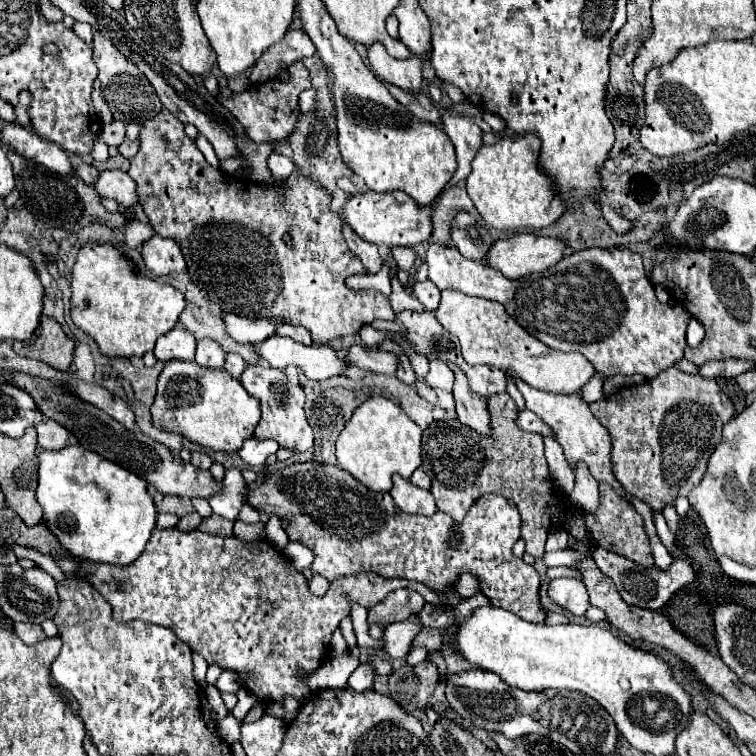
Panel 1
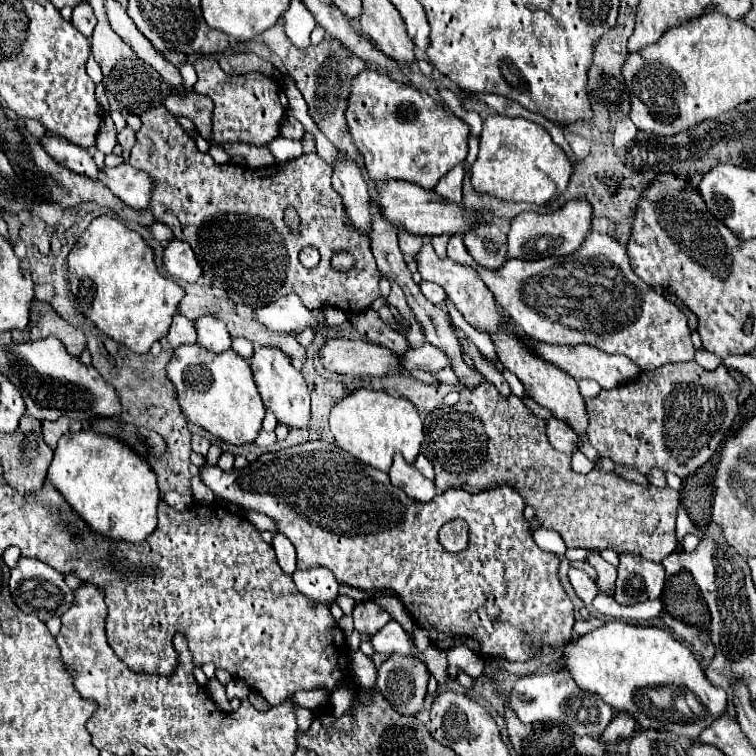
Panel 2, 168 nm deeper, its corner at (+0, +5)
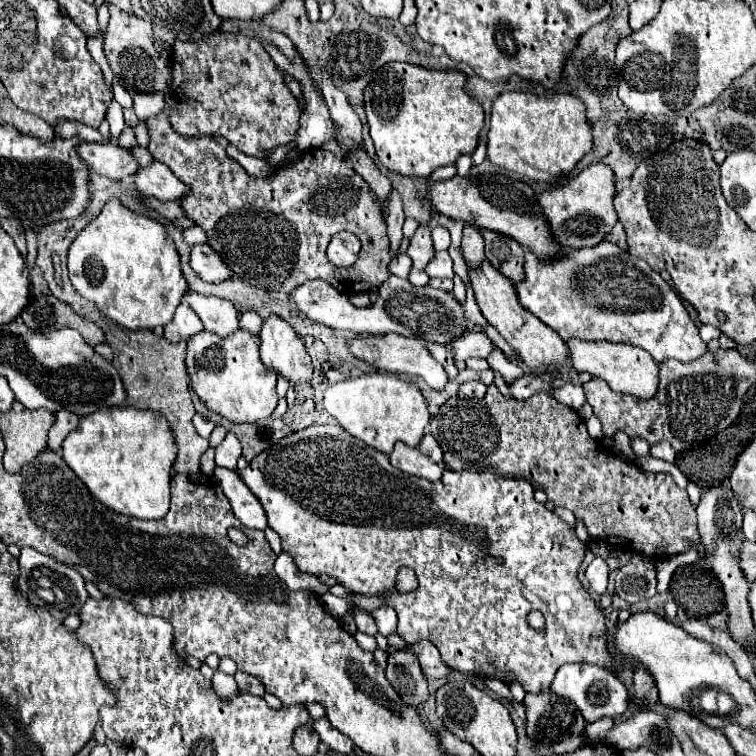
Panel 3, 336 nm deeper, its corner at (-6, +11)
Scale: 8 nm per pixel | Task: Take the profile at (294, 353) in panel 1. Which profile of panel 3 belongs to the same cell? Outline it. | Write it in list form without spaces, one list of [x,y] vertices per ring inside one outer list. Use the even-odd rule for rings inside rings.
[[[387,333],[387,335],[359,335],[355,339],[351,339],[349,343],[351,351],[355,357],[371,363],[375,369],[381,371],[389,371],[389,373],[409,373],[409,375],[419,375],[427,381],[427,385],[435,391],[441,391],[447,383],[447,373],[443,369],[443,365],[429,353],[427,343],[423,339],[409,339],[397,333]]]

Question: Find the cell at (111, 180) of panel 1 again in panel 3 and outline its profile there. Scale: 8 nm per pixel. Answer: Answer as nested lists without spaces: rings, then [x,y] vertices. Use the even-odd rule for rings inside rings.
[[[159,161],[141,167],[135,175],[135,185],[139,193],[159,201],[179,201],[189,193],[189,185],[183,185],[183,181],[179,181],[171,169]]]

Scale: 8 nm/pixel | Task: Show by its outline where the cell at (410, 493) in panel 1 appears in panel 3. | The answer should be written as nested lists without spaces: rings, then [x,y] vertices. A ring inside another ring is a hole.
[[[395,443],[393,453],[389,455],[391,465],[395,465],[397,469],[417,475],[417,477],[425,477],[431,481],[439,481],[441,473],[443,473],[443,465],[433,463],[429,457],[425,457],[417,447],[409,447],[405,443]]]

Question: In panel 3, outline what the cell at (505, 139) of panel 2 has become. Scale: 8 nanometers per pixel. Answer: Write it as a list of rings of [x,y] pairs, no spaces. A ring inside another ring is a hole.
[[[505,91],[497,95],[491,109],[491,121],[489,121],[489,143],[487,143],[487,157],[491,163],[519,173],[523,179],[535,179],[535,181],[555,181],[561,175],[571,173],[571,169],[579,163],[579,159],[589,153],[593,135],[591,135],[591,123],[585,113],[583,101],[579,97],[571,95],[571,101],[561,101],[559,93],[551,93],[551,99],[545,95],[529,93],[529,91]]]

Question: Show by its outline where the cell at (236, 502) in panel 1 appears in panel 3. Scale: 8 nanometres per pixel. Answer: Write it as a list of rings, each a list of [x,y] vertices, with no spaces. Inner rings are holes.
[[[227,433],[223,443],[215,447],[215,464],[229,470],[236,470],[239,457],[241,457],[241,443],[233,433]]]

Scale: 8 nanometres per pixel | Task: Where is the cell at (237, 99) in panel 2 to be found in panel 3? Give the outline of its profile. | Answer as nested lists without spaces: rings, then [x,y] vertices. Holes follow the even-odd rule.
[[[217,31],[211,37],[203,37],[203,41],[177,39],[173,43],[171,67],[181,67],[179,71],[173,71],[173,75],[177,73],[177,77],[173,77],[171,83],[171,91],[177,97],[177,107],[169,109],[169,121],[177,133],[189,137],[223,135],[241,153],[259,159],[265,159],[265,151],[275,149],[279,145],[289,145],[295,139],[303,111],[297,99],[291,95],[283,75],[279,73],[279,69],[275,67],[269,53],[259,41],[241,33],[223,31]]]

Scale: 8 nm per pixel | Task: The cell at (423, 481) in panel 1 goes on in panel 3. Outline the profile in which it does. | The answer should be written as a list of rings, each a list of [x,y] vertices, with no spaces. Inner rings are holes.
[[[427,431],[425,435],[423,435],[423,439],[421,439],[421,443],[419,443],[419,451],[423,453],[423,455],[427,455],[431,461],[435,461],[435,463],[441,463],[443,461],[443,451],[439,449],[439,443],[435,441],[435,437]]]

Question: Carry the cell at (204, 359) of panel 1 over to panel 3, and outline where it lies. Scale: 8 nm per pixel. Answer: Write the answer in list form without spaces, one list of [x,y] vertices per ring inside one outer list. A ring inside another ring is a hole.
[[[187,291],[183,299],[199,315],[207,331],[227,337],[229,333],[239,329],[239,315],[231,301],[219,299],[215,295],[201,295],[195,291]]]

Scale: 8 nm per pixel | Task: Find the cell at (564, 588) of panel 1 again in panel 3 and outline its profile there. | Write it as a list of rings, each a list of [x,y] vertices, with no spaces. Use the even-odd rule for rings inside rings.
[[[595,557],[595,559],[591,561],[591,565],[587,567],[587,573],[585,573],[585,575],[587,575],[587,581],[589,581],[589,585],[591,585],[593,591],[605,593],[607,581],[609,581],[609,567],[607,567],[605,559]]]

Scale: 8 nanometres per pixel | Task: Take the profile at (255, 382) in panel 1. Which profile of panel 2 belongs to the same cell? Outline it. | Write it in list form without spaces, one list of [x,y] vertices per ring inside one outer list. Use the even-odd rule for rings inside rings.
[[[259,347],[255,349],[253,357],[249,359],[251,371],[257,383],[257,389],[261,393],[261,399],[269,411],[277,417],[279,423],[287,425],[289,429],[303,429],[307,427],[311,419],[309,411],[309,391],[305,385],[305,379],[301,373],[291,365],[291,359],[283,355],[279,349],[269,349],[269,347]]]

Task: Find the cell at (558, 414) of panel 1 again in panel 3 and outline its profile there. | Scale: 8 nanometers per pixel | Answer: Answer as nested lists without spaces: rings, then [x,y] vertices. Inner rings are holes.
[[[485,259],[481,267],[469,269],[469,283],[475,293],[475,301],[485,315],[487,323],[491,323],[503,337],[505,341],[517,349],[519,359],[531,367],[533,371],[559,371],[563,363],[567,361],[567,345],[565,341],[543,321],[539,321],[533,313],[527,313],[523,305],[519,305],[519,297],[515,297],[515,287],[513,283],[503,277],[497,269],[491,267],[491,263]]]

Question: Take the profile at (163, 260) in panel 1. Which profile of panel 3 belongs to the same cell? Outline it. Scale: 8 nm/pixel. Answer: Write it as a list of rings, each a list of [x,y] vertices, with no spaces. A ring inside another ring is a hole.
[[[195,245],[191,249],[191,267],[207,283],[223,283],[233,277],[231,269],[209,245]]]

